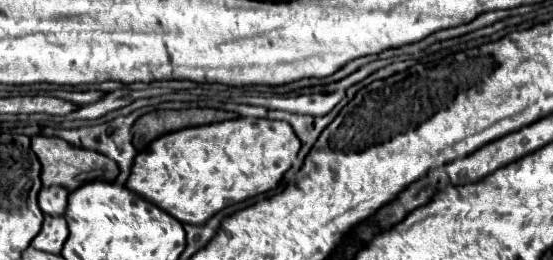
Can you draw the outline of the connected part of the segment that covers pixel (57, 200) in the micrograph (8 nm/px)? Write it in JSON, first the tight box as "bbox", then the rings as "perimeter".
{"bbox":[39,187,69,215],"perimeter":[[[45,187],[39,191],[39,207],[47,215],[63,215],[67,209],[69,191],[63,187]]]}

